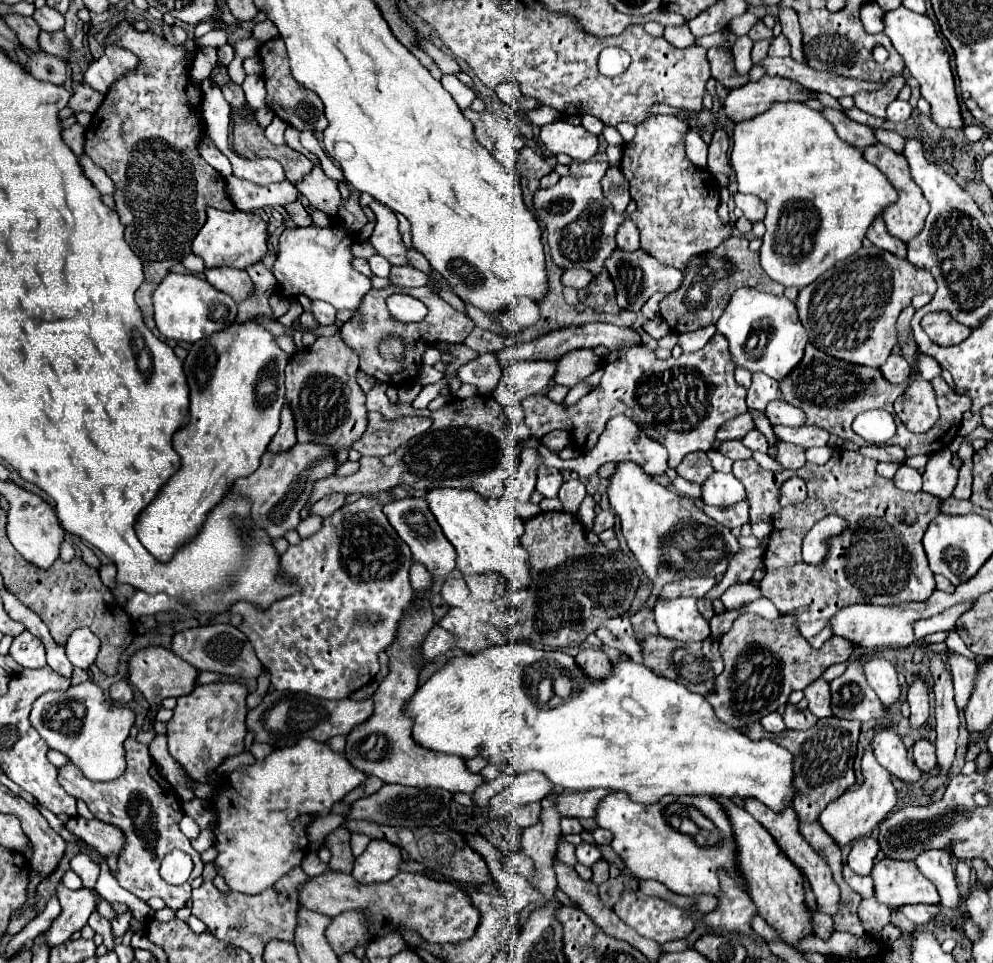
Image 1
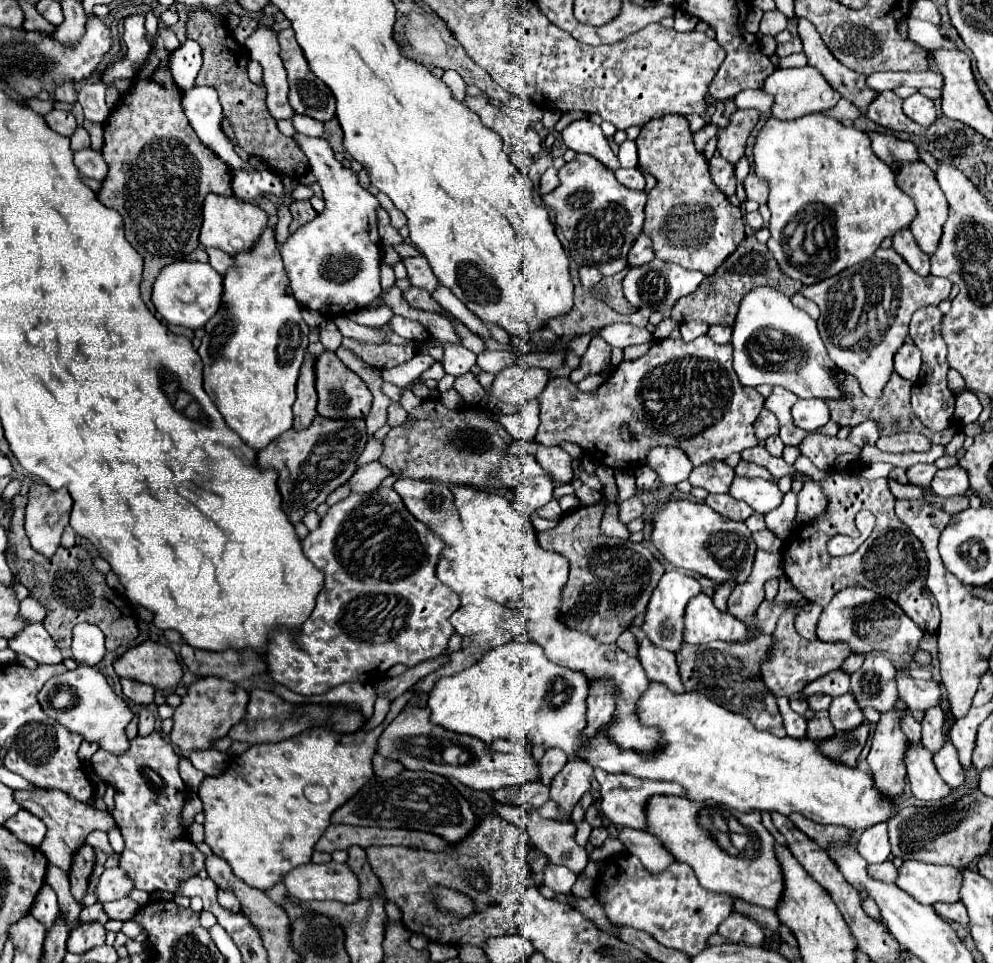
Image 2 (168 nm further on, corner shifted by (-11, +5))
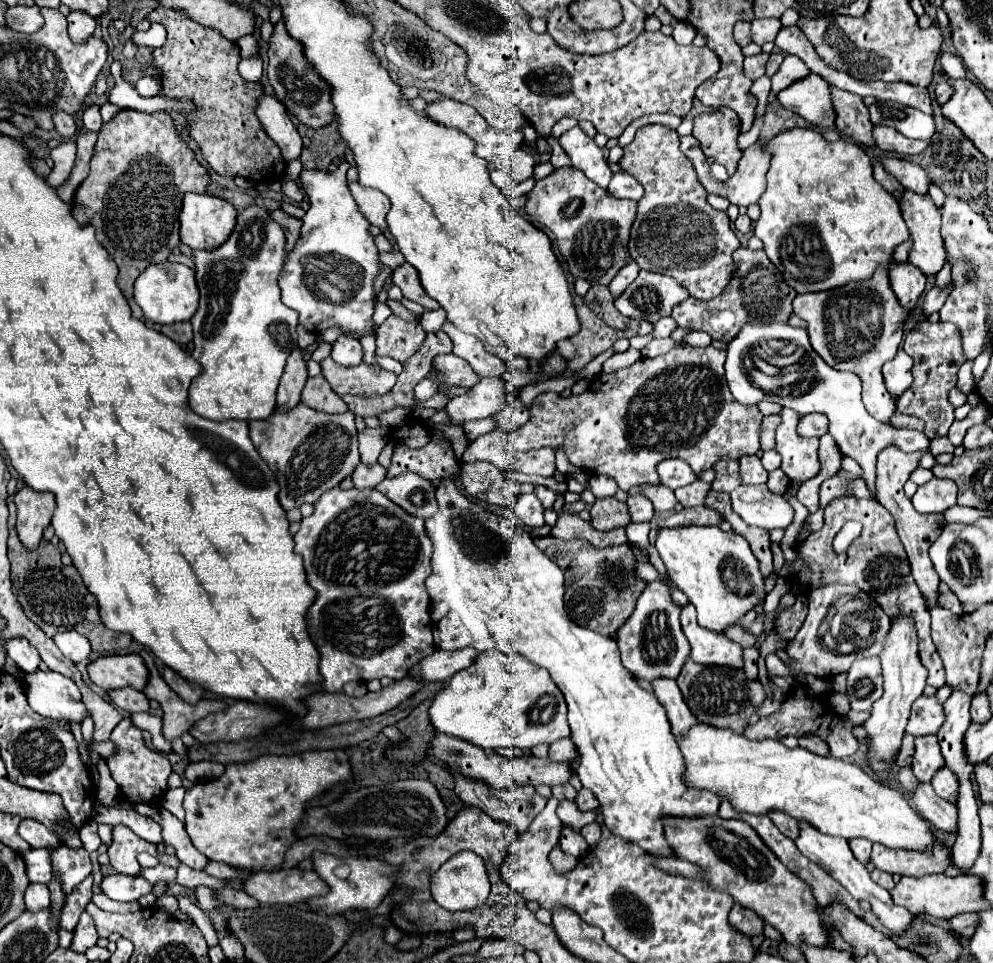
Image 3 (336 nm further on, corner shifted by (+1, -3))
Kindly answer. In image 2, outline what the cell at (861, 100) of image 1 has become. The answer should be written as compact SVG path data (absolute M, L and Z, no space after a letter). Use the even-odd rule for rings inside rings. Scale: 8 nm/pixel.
M883 91L879 93L879 97L869 105L867 117L881 125L887 127L889 131L903 131L903 133L913 133L913 135L923 135L925 127L917 125L915 121L911 121L903 109L901 109L903 99L899 99L893 91Z

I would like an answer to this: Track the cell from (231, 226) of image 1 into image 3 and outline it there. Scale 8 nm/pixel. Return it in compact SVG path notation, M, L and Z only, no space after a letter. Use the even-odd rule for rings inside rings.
M187 193L187 197L183 197L183 209L181 209L179 221L181 221L181 243L183 245L191 247L193 251L213 251L221 247L233 233L237 225L237 211L229 201L221 197L213 197L207 193L203 195Z

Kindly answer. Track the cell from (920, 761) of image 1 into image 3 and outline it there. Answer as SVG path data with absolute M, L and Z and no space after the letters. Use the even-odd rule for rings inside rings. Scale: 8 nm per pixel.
M941 767L933 779L931 779L931 785L935 789L935 793L951 803L955 803L955 797L957 797L957 781L955 781L955 775L947 769L947 767Z

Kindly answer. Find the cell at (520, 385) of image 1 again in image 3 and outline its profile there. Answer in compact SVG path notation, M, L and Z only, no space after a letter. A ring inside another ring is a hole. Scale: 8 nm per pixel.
M483 377L477 385L473 385L465 395L453 397L445 411L449 413L451 421L471 421L471 419L483 419L493 417L507 405L507 389L505 379L499 377Z

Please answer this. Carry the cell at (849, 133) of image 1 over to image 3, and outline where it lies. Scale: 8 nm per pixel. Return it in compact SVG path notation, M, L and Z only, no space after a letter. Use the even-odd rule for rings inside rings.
M875 157L875 161L879 161L885 167L885 171L891 173L907 189L915 193L927 193L929 177L925 169L919 167L917 163L907 159L897 159L897 157Z

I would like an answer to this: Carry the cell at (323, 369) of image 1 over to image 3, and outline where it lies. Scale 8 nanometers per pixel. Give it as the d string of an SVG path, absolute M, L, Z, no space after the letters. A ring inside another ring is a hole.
M323 375L309 377L309 381L303 389L301 401L307 407L323 411L323 413L345 413L349 409L347 403L331 389L331 385L327 383L327 379Z

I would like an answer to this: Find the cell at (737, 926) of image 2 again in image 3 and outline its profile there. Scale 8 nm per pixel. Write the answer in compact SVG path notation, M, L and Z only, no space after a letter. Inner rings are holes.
M733 905L731 913L729 913L729 923L735 931L739 931L741 935L747 937L755 937L763 933L763 921L749 909L743 909L741 905Z

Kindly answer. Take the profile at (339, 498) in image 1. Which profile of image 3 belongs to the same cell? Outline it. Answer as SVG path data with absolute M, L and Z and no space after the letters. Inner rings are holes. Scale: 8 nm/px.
M379 463L371 465L371 467L359 465L351 475L353 487L355 489L375 489L385 479L385 473L387 473L387 469L383 469Z

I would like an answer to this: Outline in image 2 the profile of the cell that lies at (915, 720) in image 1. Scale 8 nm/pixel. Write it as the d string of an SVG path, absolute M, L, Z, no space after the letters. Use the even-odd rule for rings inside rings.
M931 707L925 713L923 719L923 745L925 749L929 749L931 753L937 753L945 743L947 743L947 735L943 735L943 711L941 707Z

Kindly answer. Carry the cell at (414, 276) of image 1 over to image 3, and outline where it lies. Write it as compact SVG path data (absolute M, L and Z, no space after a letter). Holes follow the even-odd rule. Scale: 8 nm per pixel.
M403 263L401 267L397 267L393 271L393 283L397 287L401 287L403 291L403 297L405 299L411 299L419 305L423 305L425 309L439 309L439 305L435 301L431 301L431 297L427 297L421 281L419 281L419 275L415 273L415 267L411 267L409 263Z

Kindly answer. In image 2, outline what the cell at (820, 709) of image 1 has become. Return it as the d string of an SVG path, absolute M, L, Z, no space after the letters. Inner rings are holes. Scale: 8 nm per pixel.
M851 693L835 697L829 707L829 715L831 715L831 723L837 731L855 729L855 725L861 725L865 721L861 707L855 703Z

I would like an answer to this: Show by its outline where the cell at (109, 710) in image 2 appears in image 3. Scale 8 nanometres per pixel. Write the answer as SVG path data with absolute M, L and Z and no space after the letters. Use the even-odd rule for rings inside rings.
M35 671L25 679L29 707L53 721L83 723L89 715L83 705L83 695L73 679L55 671Z

